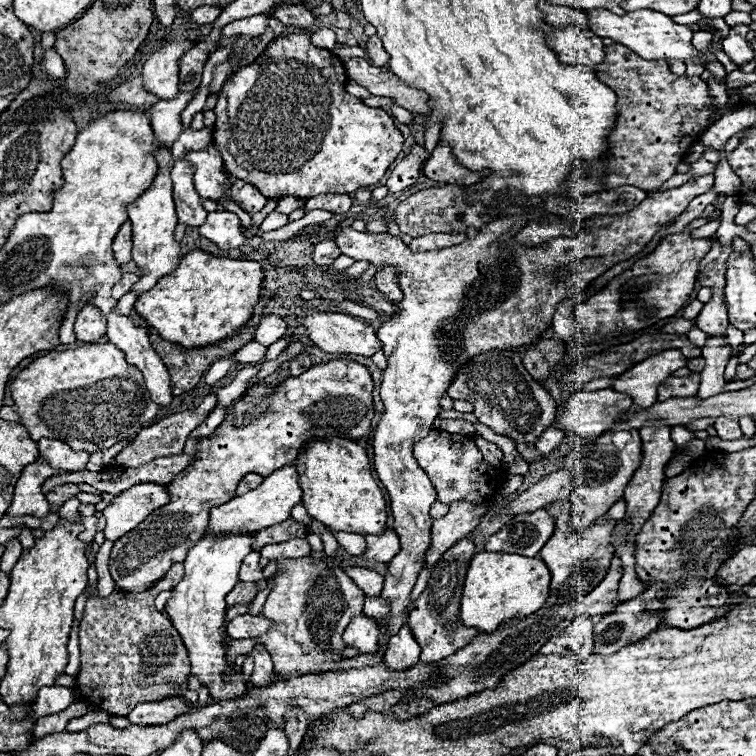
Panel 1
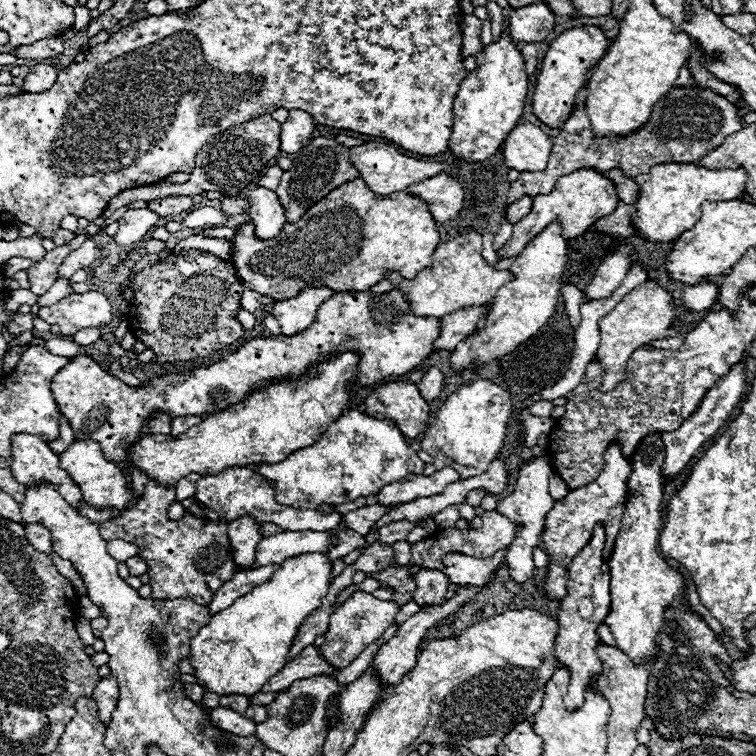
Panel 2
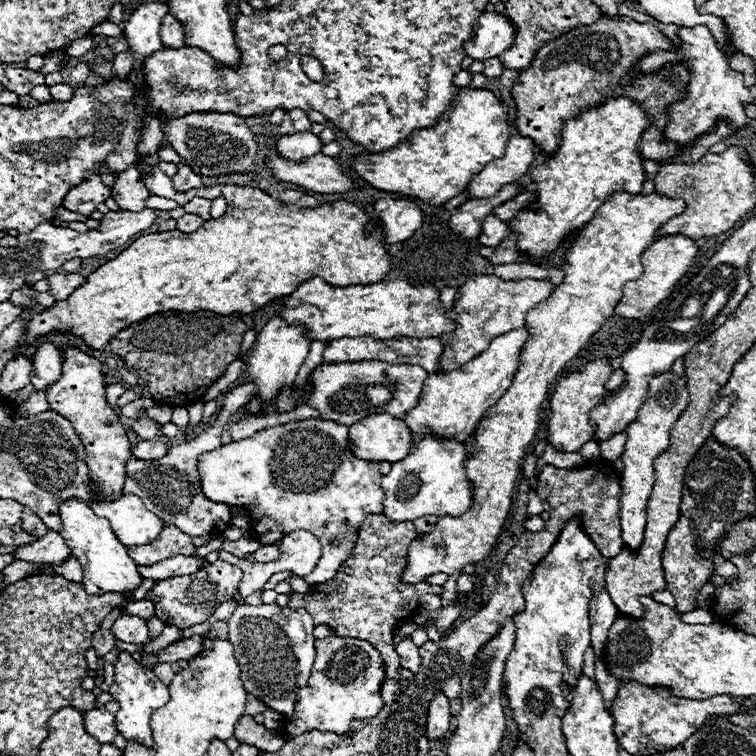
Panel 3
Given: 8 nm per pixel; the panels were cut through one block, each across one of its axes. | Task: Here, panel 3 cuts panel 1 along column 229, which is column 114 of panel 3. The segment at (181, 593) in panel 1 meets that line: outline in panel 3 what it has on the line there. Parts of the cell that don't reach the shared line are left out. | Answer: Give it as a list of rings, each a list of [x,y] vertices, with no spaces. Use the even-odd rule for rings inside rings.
[[[68,500],[68,504],[60,506],[60,516],[64,524],[60,534],[64,536],[70,552],[78,558],[84,570],[82,584],[88,594],[94,594],[94,596],[100,596],[106,592],[124,594],[124,592],[136,590],[142,584],[144,578],[138,572],[138,564],[128,556],[126,546],[118,542],[106,518],[96,516],[86,502],[78,502],[78,500]],[[120,652],[114,662],[114,684],[110,686],[110,696],[120,704],[120,710],[116,712],[116,728],[124,734],[126,740],[136,738],[144,746],[152,746],[152,730],[150,730],[150,716],[154,710],[164,706],[170,698],[168,688],[154,676],[152,670],[144,670],[130,652]]]

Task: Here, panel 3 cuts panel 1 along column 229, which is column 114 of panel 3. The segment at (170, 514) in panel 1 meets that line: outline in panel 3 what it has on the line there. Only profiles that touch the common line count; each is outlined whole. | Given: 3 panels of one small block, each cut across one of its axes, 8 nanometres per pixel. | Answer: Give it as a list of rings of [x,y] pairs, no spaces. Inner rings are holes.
[[[70,346],[64,352],[62,376],[58,382],[48,386],[46,400],[50,404],[50,410],[64,416],[74,426],[80,440],[84,442],[94,498],[106,502],[118,500],[122,496],[122,488],[126,480],[126,462],[132,458],[132,444],[128,442],[128,436],[120,426],[116,412],[106,402],[106,382],[104,382],[102,362]]]

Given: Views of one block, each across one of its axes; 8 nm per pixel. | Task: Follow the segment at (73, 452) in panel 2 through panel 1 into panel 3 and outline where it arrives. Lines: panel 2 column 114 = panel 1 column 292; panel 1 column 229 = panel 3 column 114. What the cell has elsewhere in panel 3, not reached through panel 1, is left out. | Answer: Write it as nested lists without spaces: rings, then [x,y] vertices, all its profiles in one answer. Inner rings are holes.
[[[124,494],[116,502],[90,502],[90,508],[110,520],[116,538],[124,546],[140,546],[156,540],[164,528],[164,522],[144,508],[142,500],[134,494]]]

